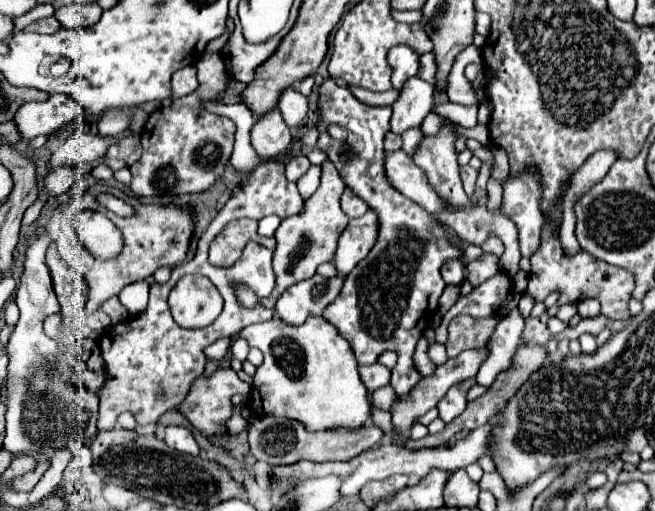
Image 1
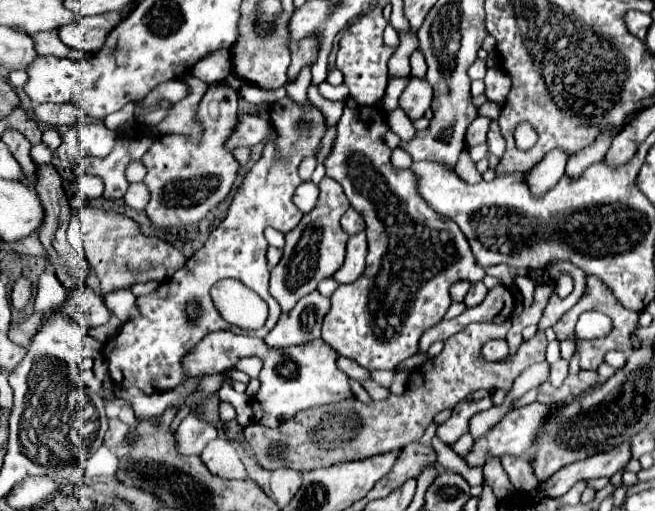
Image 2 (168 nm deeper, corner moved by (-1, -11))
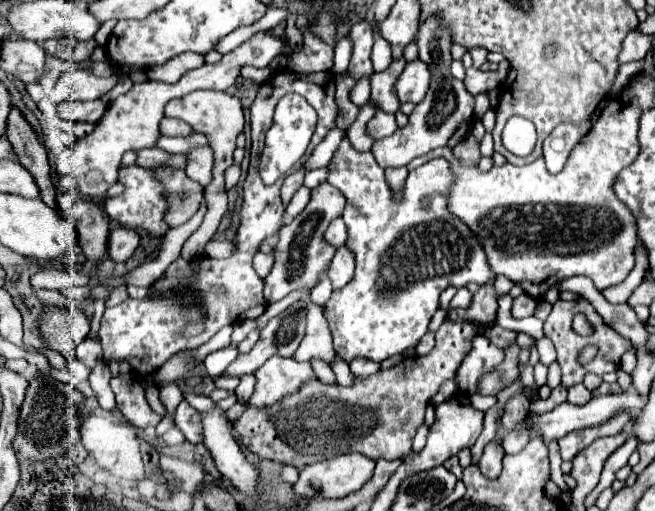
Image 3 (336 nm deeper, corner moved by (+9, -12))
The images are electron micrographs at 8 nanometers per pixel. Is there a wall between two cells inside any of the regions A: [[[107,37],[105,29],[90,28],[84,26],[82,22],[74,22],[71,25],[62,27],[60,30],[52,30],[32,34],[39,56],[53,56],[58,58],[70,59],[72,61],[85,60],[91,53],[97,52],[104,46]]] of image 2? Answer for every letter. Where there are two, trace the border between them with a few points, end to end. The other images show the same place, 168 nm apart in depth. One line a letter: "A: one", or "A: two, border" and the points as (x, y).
A: two, border (57, 30), (57, 35), (65, 44), (77, 48), (87, 55)

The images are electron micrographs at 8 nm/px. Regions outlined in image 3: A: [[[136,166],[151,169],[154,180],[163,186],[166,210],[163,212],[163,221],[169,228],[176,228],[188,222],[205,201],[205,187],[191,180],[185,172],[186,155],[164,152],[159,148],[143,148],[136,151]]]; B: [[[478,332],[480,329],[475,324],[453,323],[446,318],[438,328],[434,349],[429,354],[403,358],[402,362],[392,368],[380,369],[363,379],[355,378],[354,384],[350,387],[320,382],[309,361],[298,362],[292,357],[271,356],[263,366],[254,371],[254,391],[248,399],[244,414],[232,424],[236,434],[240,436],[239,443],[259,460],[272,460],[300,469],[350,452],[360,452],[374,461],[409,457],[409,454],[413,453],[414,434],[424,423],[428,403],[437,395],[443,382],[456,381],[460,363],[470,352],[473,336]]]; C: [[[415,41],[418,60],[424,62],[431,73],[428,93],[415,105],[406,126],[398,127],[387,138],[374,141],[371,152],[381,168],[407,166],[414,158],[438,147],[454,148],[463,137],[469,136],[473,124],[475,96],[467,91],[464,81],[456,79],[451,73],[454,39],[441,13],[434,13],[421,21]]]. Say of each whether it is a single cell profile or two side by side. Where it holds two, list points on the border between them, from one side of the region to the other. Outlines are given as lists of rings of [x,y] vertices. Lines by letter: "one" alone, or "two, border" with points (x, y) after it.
A: two, border (151, 168), (162, 163), (180, 166), (184, 169)
B: two, border (317, 379), (308, 380), (298, 391), (266, 407), (247, 407)
C: one

